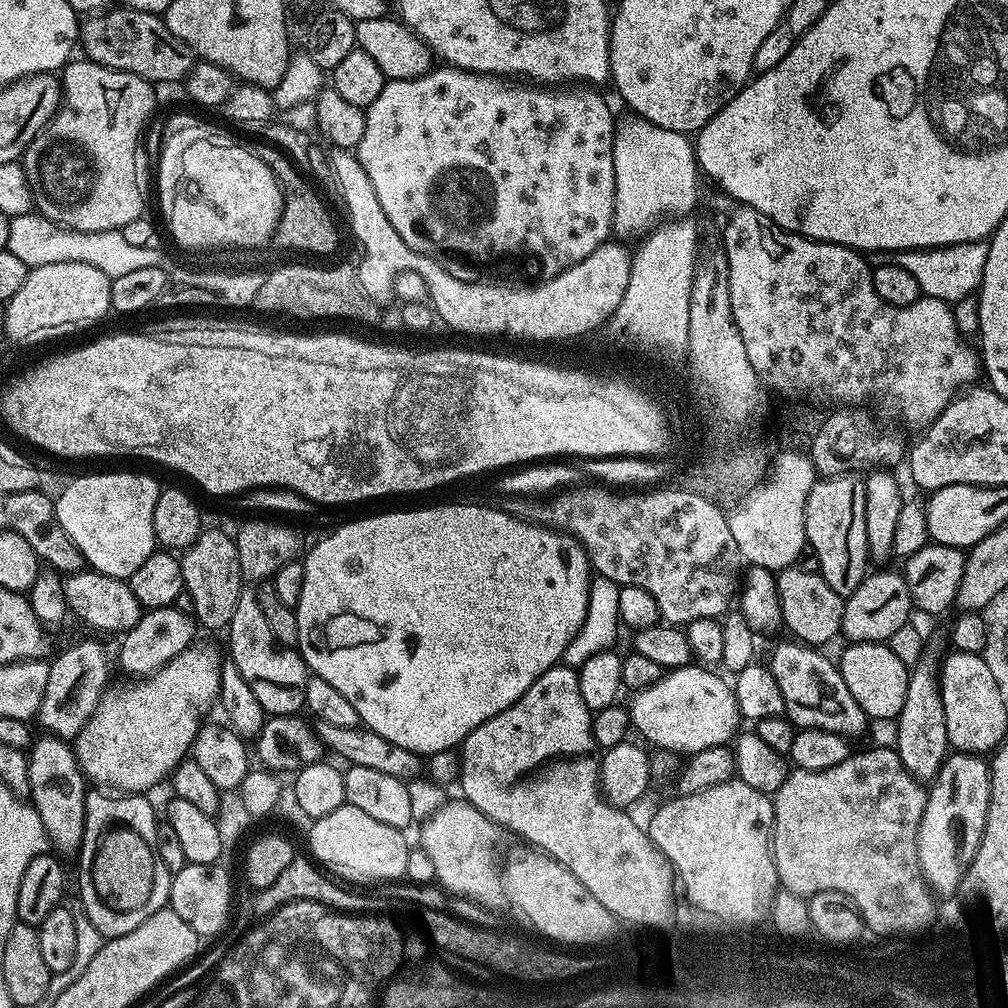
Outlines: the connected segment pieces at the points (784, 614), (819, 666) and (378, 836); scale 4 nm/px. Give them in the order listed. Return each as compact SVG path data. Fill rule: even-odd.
M793 566L777 571L775 577L783 627L788 627L801 645L824 646L820 644L828 644L841 635L845 597L834 594L819 572L806 574L806 570Z
M793 645L774 649L770 659L774 682L778 682L778 690L782 690L784 715L797 729L830 730L845 738L860 736L863 732L865 735L870 728L870 717L864 713L862 706L858 706L858 702L854 702L854 694L846 690L839 667L820 653L823 651Z
M346 802L334 810L334 814L311 821L310 827L307 851L311 859L333 877L356 886L368 886L364 884L376 884L379 880L396 882L404 876L410 851L408 840L404 837L407 835L401 829L386 826L386 822L370 818L370 814L358 810L358 806L350 806Z

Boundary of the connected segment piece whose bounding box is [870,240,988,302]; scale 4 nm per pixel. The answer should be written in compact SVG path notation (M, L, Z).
M985 241L962 242L961 244L947 244L941 248L908 248L904 252L873 252L870 260L873 265L897 264L902 266L918 281L921 293L935 300L953 302L964 300L975 293L980 287L984 271L988 246Z

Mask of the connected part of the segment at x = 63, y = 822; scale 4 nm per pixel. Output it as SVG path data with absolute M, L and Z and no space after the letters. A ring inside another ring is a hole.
M44 734L33 739L28 758L28 777L30 778L30 803L42 818L42 826L48 835L51 851L57 857L72 856L86 844L86 798L89 789L84 788L86 777L76 761L76 753L69 741L58 736Z

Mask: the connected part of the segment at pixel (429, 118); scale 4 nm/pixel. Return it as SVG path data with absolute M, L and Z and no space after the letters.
M440 66L413 80L389 80L385 83L380 97L365 111L366 134L362 134L362 142L354 150L354 155L362 170L366 170L382 210L386 218L390 218L390 226L398 230L407 244L415 245L425 240L441 257L465 256L468 260L492 260L495 256L508 256L511 252L533 252L544 263L543 275L551 278L594 254L594 250L613 235L615 174L612 151L617 121L612 118L611 106L596 92L599 91L592 86L533 86L486 72Z

